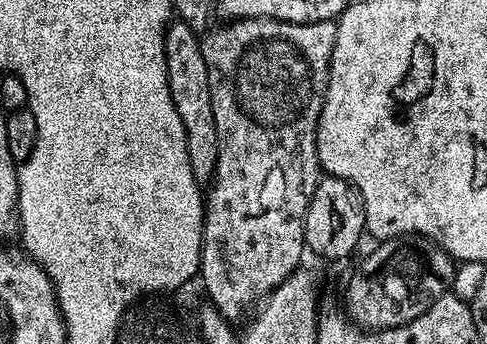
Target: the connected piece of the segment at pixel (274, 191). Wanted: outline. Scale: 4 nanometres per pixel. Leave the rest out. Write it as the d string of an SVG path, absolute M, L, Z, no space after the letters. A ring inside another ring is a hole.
M236 19L226 25L228 27L219 27L216 31L202 32L199 41L205 53L205 65L209 65L213 121L217 121L219 130L219 156L213 172L213 182L209 187L211 192L208 190L205 195L203 257L199 261L199 275L201 280L203 279L203 287L207 290L206 298L210 303L226 319L238 321L247 310L250 312L260 300L279 288L302 264L299 262L302 261L303 255L305 256L303 226L309 209L309 201L321 178L315 130L319 124L323 101L327 98L327 89L331 81L331 54L337 37L337 26L330 19L322 19L319 23L286 23L280 19Z

